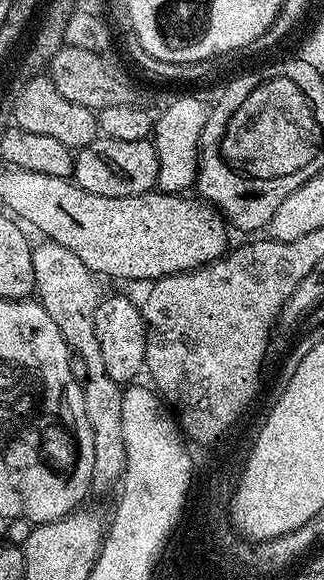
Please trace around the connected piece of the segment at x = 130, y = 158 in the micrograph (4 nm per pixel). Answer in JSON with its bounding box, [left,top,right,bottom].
[74,137,157,197]

